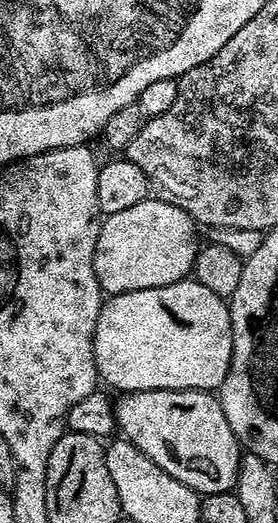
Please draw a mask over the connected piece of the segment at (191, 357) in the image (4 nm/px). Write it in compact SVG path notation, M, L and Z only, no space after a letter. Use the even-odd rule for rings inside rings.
M185 280L182 282L175 282L174 284L166 284L165 286L159 286L158 288L142 288L141 290L126 290L122 294L111 295L101 305L100 315L96 321L96 331L94 332L94 360L96 361L96 373L108 386L113 386L116 392L135 392L137 390L207 390L209 392L219 391L220 385L226 380L226 372L230 368L230 360L232 359L232 325L230 324L230 312L228 311L227 301L218 296L214 292L210 292L210 288L206 288L206 284L195 280Z

